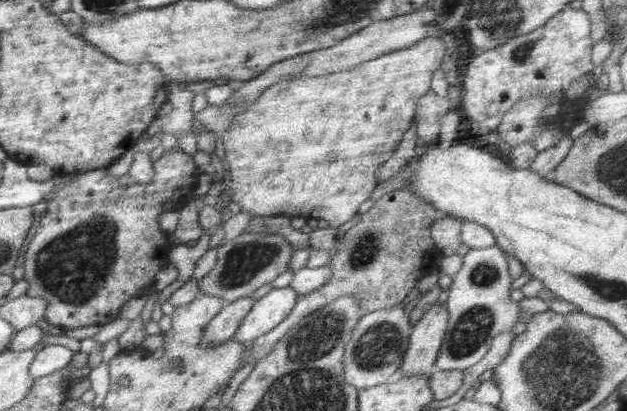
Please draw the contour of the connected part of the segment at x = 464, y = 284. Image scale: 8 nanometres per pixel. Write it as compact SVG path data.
M496 244L486 248L470 248L468 253L463 256L461 269L452 277L453 281L446 303L446 308L448 308L448 327L445 331L446 334L440 348L440 353L432 366L432 374L453 369L464 370L472 367L487 353L491 341L496 335L500 335L504 331L510 331L516 323L520 323L520 320L523 320L526 324L532 319L532 315L536 311L522 312L520 314L520 304L510 300L510 292L512 291L514 279L508 273L508 261L506 257L507 255L504 253L504 250L497 247Z

